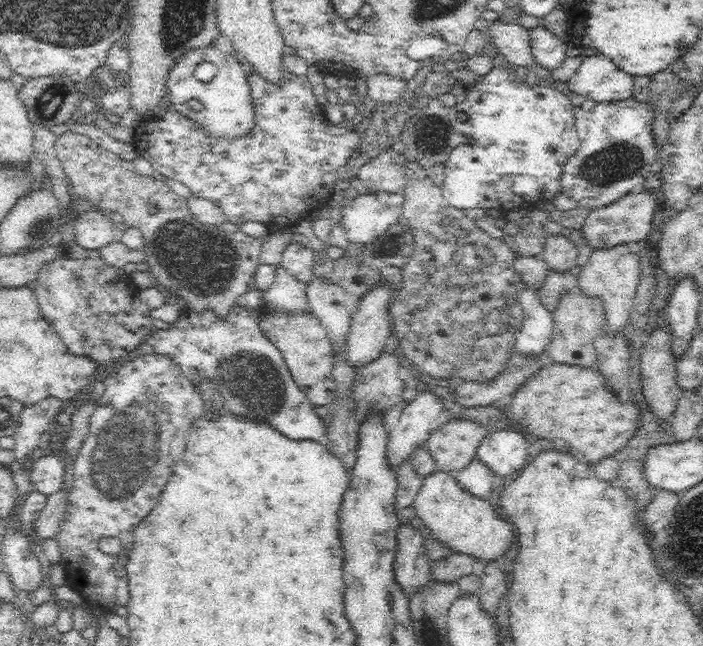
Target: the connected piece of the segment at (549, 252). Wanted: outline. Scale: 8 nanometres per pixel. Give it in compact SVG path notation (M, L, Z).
M561 233L546 234L545 248L541 255L548 267L556 271L574 269L579 267L578 246L574 240L566 238Z

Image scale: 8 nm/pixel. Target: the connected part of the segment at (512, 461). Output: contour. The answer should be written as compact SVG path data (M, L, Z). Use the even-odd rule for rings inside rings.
M518 425L491 429L480 441L476 456L488 463L497 475L508 478L524 466L528 440Z

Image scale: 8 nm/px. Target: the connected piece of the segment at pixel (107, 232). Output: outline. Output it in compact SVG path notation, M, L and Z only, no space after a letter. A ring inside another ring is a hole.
M97 209L78 218L73 227L78 246L89 252L101 250L119 236L119 227L112 223L110 216L100 214Z

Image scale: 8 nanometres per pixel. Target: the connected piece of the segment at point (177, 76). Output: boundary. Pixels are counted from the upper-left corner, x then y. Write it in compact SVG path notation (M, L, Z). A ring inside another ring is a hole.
M210 46L198 50L192 50L184 54L179 62L176 62L174 70L168 76L167 99L171 100L182 114L188 114L188 118L200 118L204 126L212 133L238 134L249 129L253 108L249 101L248 85L245 84L244 73L238 59L232 54L226 54L217 48ZM210 62L217 68L214 78L210 82L202 82L194 77L194 70L198 64ZM192 102L200 102L200 108L194 110Z

